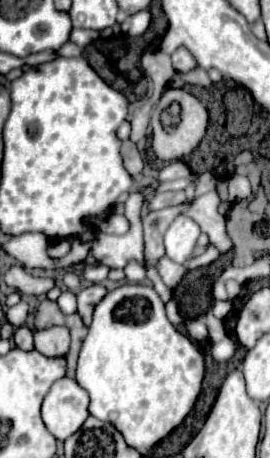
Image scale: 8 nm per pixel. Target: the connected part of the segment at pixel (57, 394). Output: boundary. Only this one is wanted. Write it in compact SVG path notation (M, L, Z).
M63 376L53 382L49 394L43 400L41 414L49 432L57 440L67 440L87 420L87 408L89 394L73 378Z

